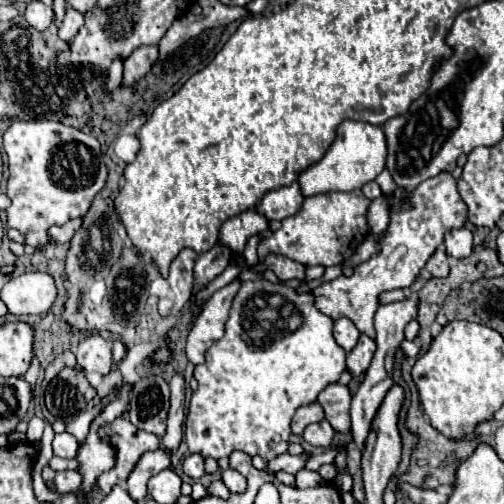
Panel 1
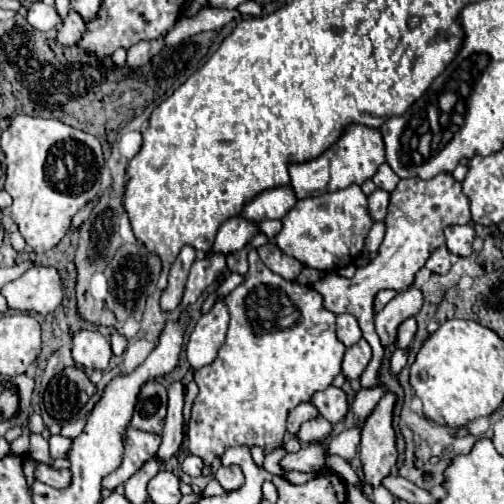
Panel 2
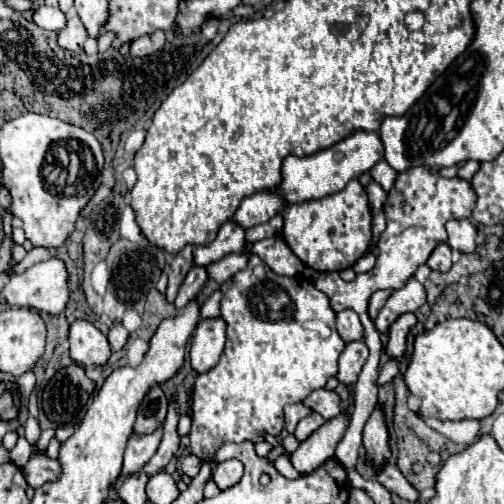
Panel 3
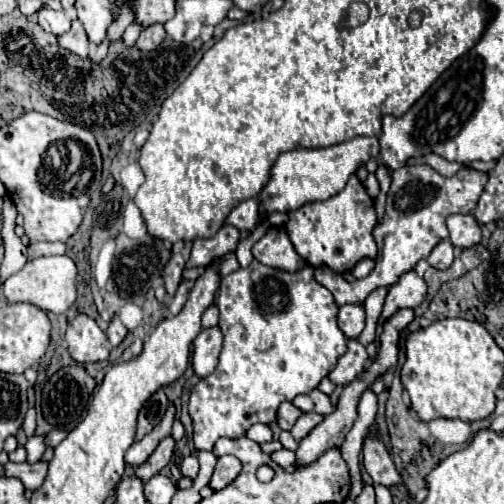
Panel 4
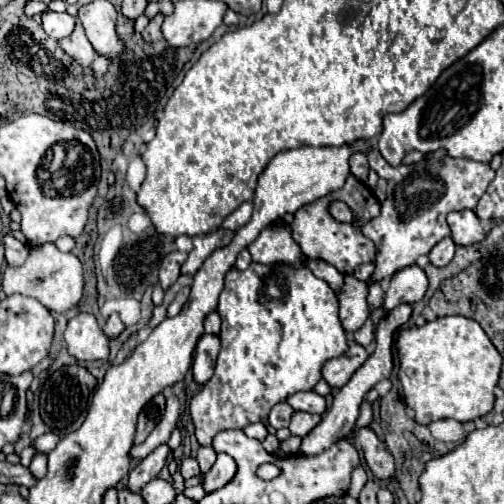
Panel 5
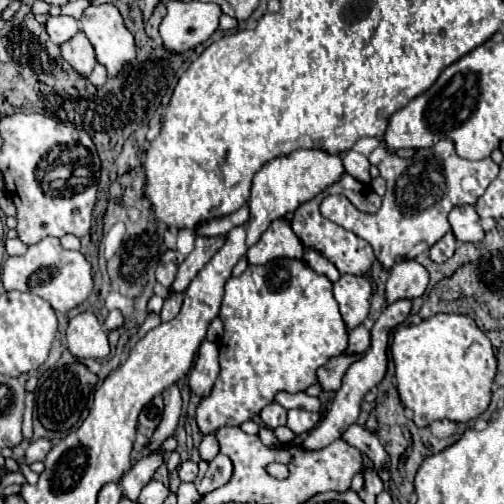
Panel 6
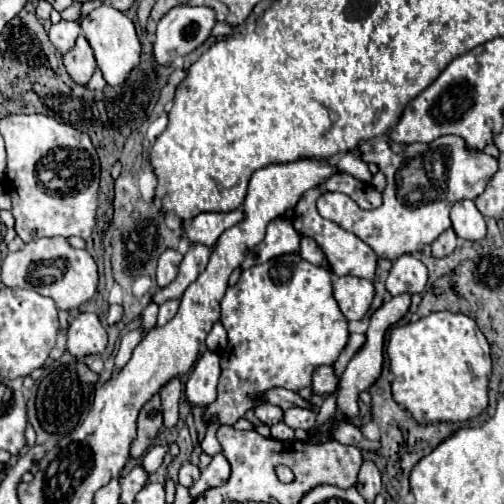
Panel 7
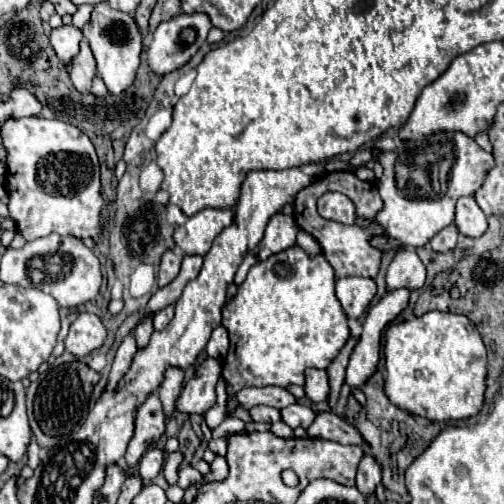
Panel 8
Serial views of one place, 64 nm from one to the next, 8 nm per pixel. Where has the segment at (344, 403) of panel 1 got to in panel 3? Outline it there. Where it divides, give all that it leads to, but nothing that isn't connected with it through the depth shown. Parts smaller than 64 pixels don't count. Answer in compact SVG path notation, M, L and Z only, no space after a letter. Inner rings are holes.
M314 390L306 400L304 400L304 406L316 410L318 414L322 414L326 420L330 418L336 418L340 412L342 412L342 406L340 406L340 396L334 392L334 390Z

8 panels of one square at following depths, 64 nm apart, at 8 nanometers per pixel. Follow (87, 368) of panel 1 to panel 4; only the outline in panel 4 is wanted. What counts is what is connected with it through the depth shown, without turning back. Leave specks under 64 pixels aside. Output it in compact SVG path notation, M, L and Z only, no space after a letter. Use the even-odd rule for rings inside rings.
M78 314L68 324L66 340L68 340L68 352L78 364L106 362L110 356L108 336L86 314Z

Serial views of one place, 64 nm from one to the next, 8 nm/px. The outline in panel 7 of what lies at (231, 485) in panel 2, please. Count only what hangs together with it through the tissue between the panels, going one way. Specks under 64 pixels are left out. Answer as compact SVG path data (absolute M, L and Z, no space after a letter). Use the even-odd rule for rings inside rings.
M216 454L212 458L210 466L206 470L202 470L202 476L198 478L198 482L190 488L192 498L202 496L210 488L216 488L216 486L226 484L228 482L228 476L230 476L230 464L228 464L226 456L224 454Z

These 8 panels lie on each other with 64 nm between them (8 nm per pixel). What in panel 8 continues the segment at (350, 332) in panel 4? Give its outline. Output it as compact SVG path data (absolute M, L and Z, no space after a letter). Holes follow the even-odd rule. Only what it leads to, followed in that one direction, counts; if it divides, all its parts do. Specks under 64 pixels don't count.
M350 276L336 280L336 298L340 300L348 318L360 318L368 310L374 296L376 284L372 278Z

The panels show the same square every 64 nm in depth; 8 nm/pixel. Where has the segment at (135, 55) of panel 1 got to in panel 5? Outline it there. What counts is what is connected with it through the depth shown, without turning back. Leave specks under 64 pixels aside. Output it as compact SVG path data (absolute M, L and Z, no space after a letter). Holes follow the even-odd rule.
M154 16L154 18L150 20L150 24L148 24L148 26L144 28L144 32L142 32L142 38L144 38L144 42L152 44L154 40L160 40L160 38L162 38L162 32L160 32L162 20L164 20L164 16Z

